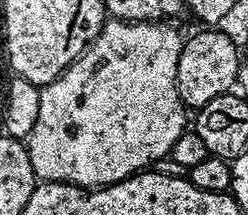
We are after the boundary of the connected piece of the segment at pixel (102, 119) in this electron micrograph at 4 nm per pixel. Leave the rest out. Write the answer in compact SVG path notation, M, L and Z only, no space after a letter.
M110 19L101 28L101 32L93 39L92 44L85 49L76 62L70 66L73 74L73 94L75 96L63 96L63 84L58 80L53 80L41 88L41 101L39 102L39 118L35 122L33 132L27 137L27 147L33 172L42 181L59 180L63 174L67 174L67 184L75 184L83 188L94 189L106 184L118 184L120 180L125 180L142 170L148 169L156 160L161 160L172 153L175 142L181 137L181 133L186 131L185 112L186 105L181 102L181 95L177 89L177 67L179 66L179 54L183 36L180 36L173 28L168 28L165 22L150 22L147 24L130 24L127 20Z

